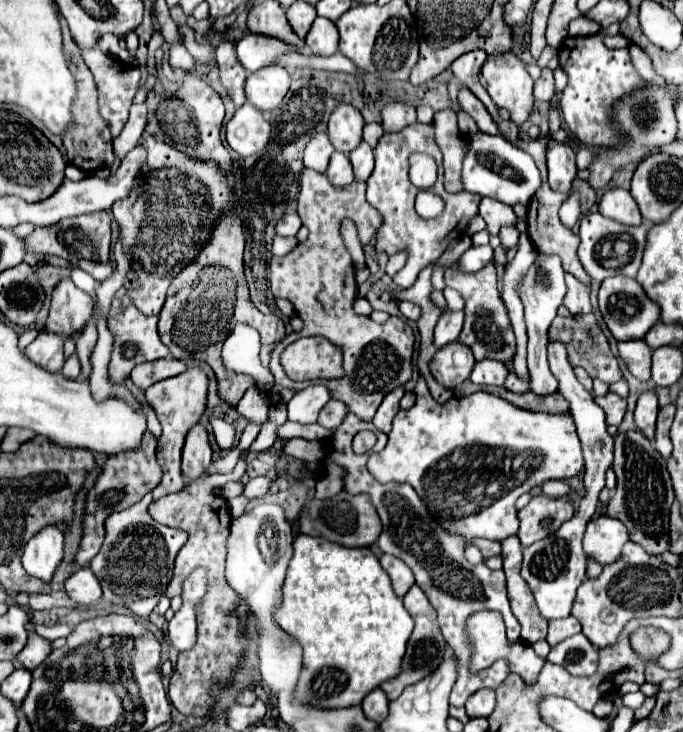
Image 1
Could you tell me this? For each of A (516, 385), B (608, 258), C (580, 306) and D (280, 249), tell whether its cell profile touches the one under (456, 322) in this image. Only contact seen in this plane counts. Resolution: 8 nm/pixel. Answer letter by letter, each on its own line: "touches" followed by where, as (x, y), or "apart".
A: apart
B: apart
C: apart
D: apart

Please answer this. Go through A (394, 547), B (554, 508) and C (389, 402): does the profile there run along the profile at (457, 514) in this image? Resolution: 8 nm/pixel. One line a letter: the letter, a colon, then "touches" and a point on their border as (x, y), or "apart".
A: touches (418, 497)
B: touches (518, 522)
C: touches (392, 420)

